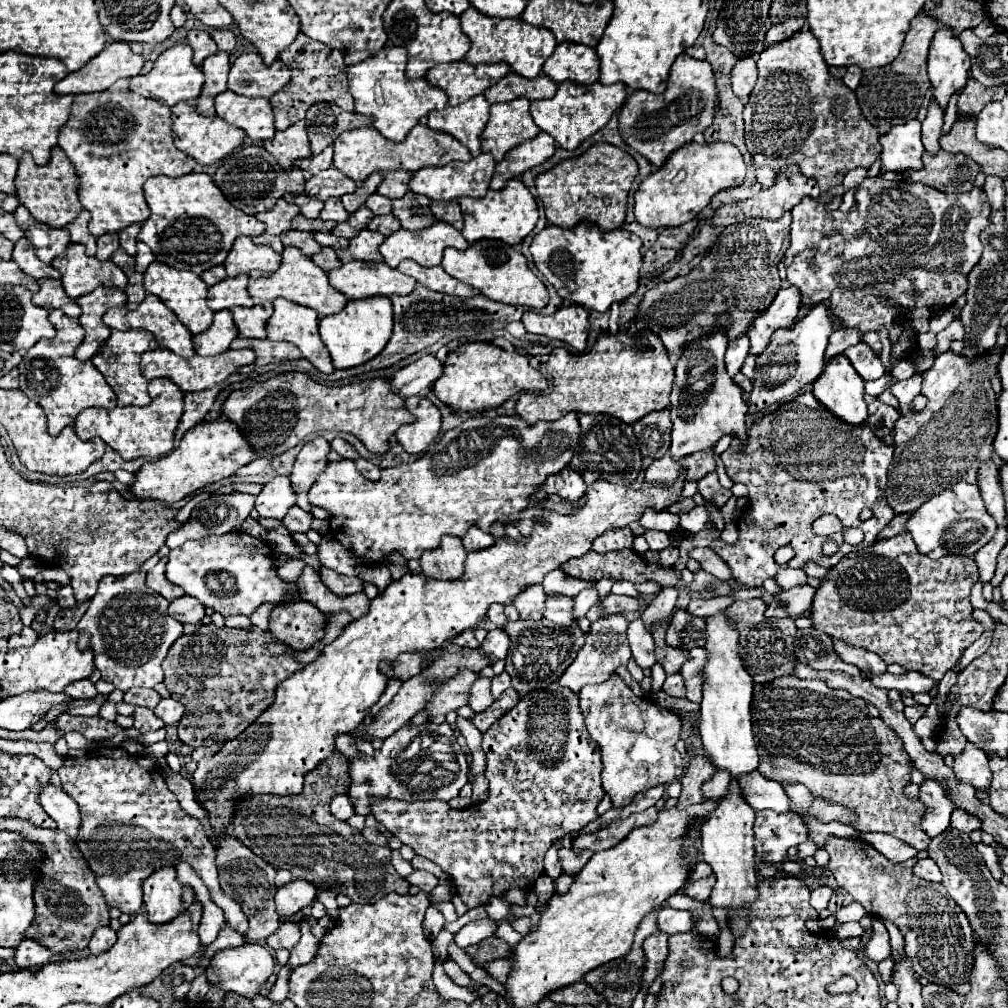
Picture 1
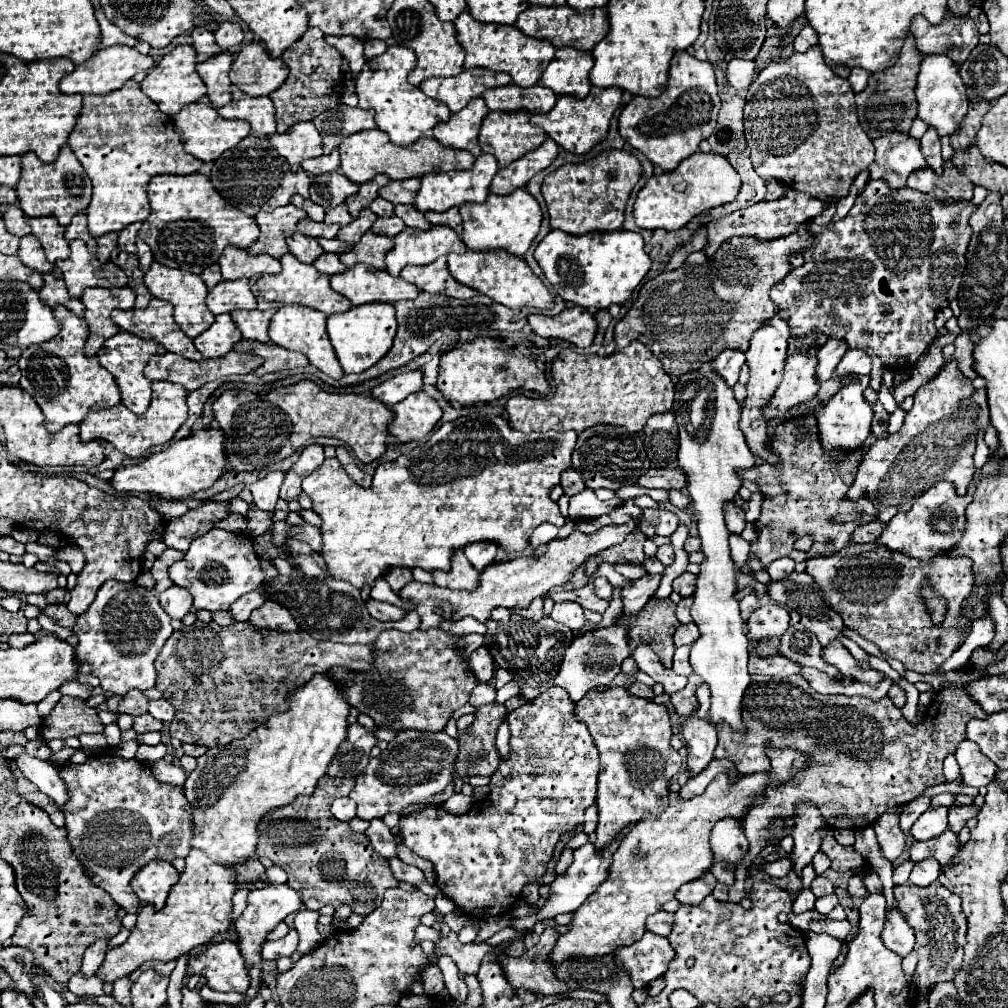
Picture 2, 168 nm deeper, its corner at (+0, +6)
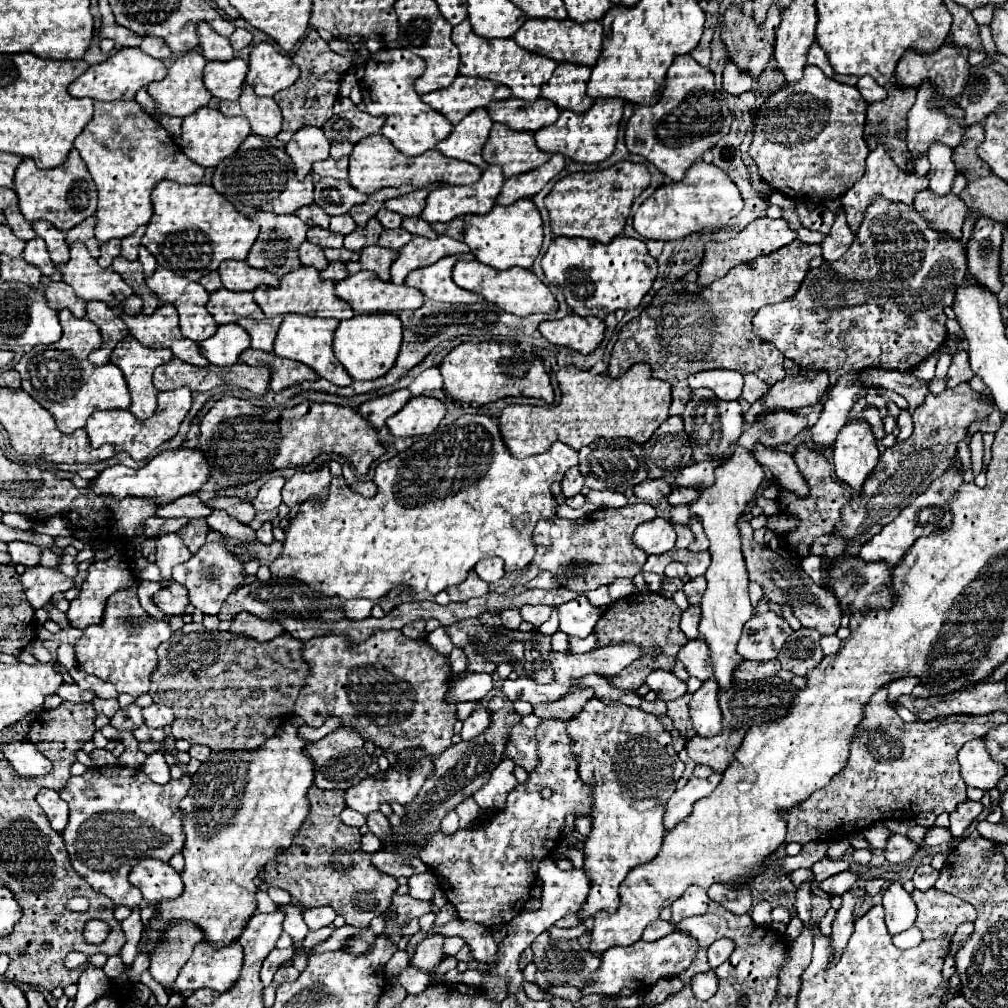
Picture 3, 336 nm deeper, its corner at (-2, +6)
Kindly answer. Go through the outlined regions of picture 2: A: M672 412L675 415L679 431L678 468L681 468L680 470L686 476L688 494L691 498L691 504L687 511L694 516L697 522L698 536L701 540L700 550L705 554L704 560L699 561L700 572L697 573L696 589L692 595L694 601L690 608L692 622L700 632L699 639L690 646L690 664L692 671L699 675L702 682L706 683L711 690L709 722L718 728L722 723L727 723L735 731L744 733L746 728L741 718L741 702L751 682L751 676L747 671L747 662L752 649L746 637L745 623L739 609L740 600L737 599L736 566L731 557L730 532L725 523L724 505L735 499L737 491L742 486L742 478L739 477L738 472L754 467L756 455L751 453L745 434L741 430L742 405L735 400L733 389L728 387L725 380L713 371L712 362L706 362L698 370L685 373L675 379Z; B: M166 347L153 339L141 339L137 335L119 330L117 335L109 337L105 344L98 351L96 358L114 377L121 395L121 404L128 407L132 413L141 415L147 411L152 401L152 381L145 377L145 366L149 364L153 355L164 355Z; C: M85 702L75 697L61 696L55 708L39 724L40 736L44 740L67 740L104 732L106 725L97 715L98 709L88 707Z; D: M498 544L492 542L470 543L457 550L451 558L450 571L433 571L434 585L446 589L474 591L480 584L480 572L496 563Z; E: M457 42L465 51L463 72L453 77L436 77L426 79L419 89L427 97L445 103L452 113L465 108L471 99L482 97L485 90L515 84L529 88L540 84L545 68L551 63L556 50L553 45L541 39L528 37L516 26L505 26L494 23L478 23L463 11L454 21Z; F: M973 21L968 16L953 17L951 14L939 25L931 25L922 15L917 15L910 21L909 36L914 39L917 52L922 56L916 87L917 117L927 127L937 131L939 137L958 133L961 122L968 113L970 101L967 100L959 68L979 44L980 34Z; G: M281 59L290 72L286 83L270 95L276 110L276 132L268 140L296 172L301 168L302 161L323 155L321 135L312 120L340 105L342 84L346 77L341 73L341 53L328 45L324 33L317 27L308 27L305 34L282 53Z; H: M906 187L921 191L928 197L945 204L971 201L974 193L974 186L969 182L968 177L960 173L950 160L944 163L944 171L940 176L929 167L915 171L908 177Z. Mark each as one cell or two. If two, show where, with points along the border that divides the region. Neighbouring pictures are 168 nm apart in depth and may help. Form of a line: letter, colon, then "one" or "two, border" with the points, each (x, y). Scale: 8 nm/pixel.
A: one
B: one
C: one
D: two, border (464, 550), (463, 553), (466, 558), (480, 571)
E: two, border (464, 69), (481, 67), (504, 71), (509, 75), (512, 83)
F: two, border (922, 58), (927, 54), (944, 53), (959, 66)
G: two, border (311, 121), (300, 120), (281, 133), (275, 132)
H: one

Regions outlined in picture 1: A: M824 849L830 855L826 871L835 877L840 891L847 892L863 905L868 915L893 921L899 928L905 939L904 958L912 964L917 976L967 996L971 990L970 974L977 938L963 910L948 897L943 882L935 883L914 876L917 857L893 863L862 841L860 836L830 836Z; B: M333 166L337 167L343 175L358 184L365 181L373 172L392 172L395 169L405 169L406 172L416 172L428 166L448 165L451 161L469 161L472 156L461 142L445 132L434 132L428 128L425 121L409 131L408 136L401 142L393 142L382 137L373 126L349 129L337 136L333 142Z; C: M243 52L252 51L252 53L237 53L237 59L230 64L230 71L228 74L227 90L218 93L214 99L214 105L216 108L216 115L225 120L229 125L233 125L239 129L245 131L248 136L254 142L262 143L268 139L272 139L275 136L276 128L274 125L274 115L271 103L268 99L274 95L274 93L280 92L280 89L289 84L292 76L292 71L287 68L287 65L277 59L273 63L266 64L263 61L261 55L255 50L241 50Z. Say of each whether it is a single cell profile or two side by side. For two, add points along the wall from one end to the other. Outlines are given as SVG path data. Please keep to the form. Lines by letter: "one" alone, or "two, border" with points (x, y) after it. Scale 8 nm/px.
A: one
B: one
C: two, border (228, 87), (239, 94), (250, 97), (263, 96), (267, 99)

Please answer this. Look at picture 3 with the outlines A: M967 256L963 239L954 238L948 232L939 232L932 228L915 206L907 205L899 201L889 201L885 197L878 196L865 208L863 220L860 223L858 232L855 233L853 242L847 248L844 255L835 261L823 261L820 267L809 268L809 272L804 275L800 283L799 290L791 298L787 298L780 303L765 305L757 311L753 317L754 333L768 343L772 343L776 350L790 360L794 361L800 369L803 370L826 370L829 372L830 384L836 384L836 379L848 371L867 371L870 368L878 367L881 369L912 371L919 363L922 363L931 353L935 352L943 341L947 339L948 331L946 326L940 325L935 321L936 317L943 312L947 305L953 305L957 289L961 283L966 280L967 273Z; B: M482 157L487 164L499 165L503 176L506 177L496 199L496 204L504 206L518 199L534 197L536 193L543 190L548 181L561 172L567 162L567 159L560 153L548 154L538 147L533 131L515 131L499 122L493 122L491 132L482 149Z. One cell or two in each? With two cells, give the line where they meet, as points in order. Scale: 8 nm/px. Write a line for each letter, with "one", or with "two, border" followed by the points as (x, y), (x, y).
A: one
B: two, border (550, 154), (546, 161), (538, 166), (506, 178)

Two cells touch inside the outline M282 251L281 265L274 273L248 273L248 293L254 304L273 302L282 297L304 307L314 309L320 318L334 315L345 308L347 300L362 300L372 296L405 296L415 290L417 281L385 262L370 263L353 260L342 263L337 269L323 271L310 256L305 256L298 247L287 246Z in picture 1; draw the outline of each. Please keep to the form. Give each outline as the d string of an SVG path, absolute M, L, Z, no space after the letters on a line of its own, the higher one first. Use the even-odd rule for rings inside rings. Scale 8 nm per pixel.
M287 246L282 251L281 265L274 273L248 273L248 293L254 304L264 304L264 301L273 302L282 297L304 307L314 309L320 318L334 315L345 308L348 298L337 292L329 283L328 272L318 267L310 256L305 256L298 247Z
M353 260L328 271L328 280L348 300L372 296L405 296L415 290L417 281L385 262Z

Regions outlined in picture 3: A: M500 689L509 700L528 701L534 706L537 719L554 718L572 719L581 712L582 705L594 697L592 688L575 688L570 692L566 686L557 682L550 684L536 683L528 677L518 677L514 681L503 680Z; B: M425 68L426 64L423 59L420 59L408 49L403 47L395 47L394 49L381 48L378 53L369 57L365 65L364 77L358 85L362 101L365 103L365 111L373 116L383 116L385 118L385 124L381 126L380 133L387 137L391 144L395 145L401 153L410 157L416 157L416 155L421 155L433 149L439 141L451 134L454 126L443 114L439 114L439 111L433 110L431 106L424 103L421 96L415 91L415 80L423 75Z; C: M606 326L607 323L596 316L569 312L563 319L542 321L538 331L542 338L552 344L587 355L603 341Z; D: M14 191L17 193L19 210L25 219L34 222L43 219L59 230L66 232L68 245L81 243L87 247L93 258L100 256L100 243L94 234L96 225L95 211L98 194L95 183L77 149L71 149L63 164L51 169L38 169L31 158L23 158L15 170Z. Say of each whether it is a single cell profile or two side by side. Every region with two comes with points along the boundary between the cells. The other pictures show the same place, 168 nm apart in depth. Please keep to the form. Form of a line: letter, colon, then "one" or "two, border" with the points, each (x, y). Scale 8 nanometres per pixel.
A: two, border (570, 693), (554, 700), (538, 702), (534, 706)
B: one
C: one
D: two, border (93, 216), (87, 216), (65, 231)

